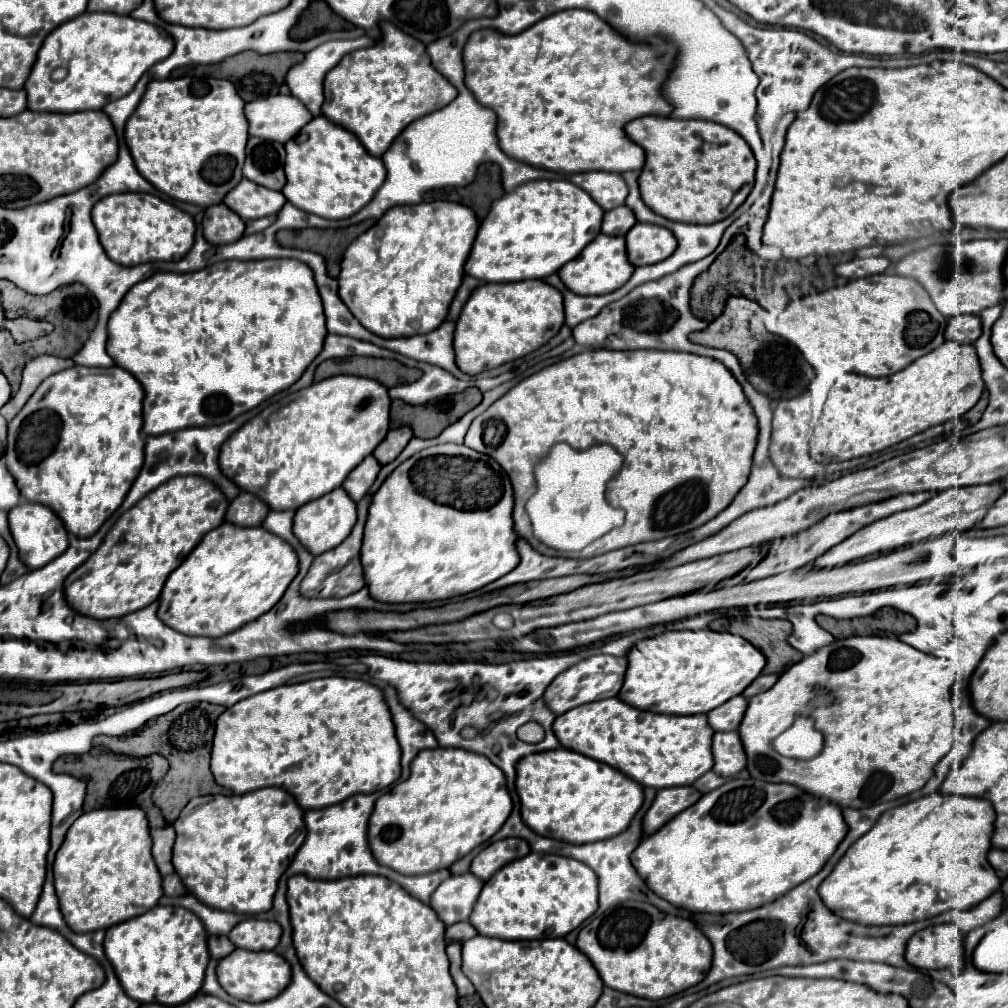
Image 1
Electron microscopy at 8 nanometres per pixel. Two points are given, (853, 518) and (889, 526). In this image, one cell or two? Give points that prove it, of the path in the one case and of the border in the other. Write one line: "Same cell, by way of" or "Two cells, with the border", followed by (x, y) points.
Two cells, with the border (840, 543), (848, 540), (848, 537), (851, 537), (854, 533), (860, 532), (860, 529), (880, 519), (884, 519), (884, 517), (911, 509)

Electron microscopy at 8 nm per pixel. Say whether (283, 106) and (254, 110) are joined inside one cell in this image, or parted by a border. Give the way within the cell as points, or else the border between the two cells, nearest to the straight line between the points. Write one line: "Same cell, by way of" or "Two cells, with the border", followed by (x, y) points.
Same cell, by way of (268, 106)

